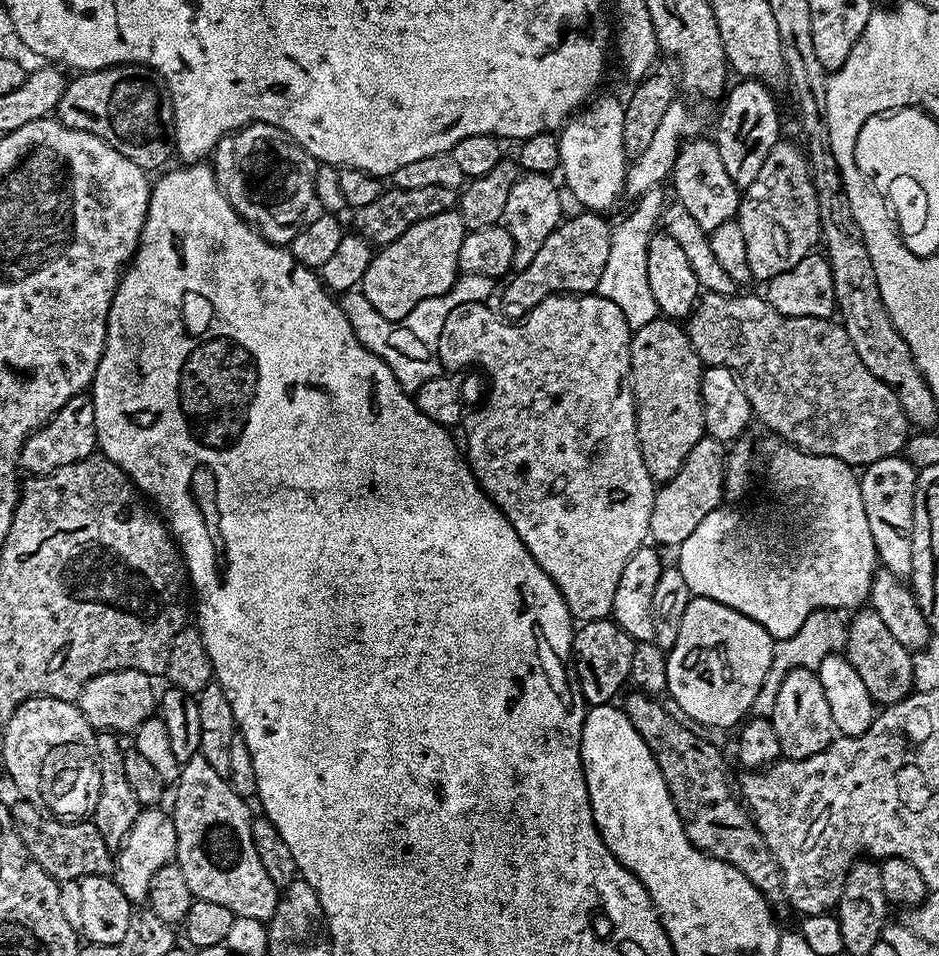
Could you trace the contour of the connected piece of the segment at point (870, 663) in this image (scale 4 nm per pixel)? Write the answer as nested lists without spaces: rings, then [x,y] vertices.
[[[861,607],[853,616],[856,617],[846,624],[846,655],[854,670],[858,670],[862,682],[866,682],[866,690],[870,690],[873,701],[880,706],[905,700],[914,688],[913,653],[904,648],[902,642],[894,642],[894,634],[890,634],[890,630],[872,607]]]

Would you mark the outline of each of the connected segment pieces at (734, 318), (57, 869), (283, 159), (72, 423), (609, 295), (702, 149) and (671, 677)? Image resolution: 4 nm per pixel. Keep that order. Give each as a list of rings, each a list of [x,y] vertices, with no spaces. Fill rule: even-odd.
[[[704,292],[697,299],[692,315],[687,317],[686,331],[692,343],[692,349],[698,354],[701,365],[710,368],[730,368],[738,374],[744,385],[746,398],[752,404],[753,417],[757,421],[761,420],[770,431],[777,432],[784,439],[781,441],[787,442],[793,448],[799,448],[800,451],[808,453],[809,456],[833,456],[853,466],[867,466],[878,462],[882,458],[899,456],[905,451],[910,435],[908,416],[902,410],[894,390],[890,390],[890,386],[886,386],[886,382],[874,378],[874,374],[870,374],[870,370],[866,370],[866,362],[862,362],[862,358],[858,358],[858,350],[854,350],[854,342],[850,342],[843,324],[832,318],[819,320],[818,318],[783,316],[778,314],[778,310],[774,310],[774,306],[768,304],[767,299],[763,295],[740,295],[723,296],[717,292]]]
[[[17,799],[17,804],[11,805],[12,824],[16,828],[18,838],[22,838],[22,846],[32,856],[46,874],[50,874],[57,882],[79,880],[82,876],[112,876],[114,872],[114,854],[102,838],[100,831],[88,818],[53,818],[45,813],[43,808],[37,808],[29,800]]]
[[[249,124],[218,141],[215,156],[217,188],[233,210],[272,244],[291,245],[299,232],[321,216],[315,193],[318,161],[280,128],[272,124]]]
[[[81,394],[70,398],[36,432],[31,432],[24,440],[18,461],[19,467],[28,471],[29,477],[49,476],[62,466],[84,460],[97,451],[96,423],[94,422],[94,402],[91,395]]]
[[[660,190],[650,191],[641,196],[636,205],[637,208],[621,222],[613,227],[608,242],[606,254],[606,266],[602,270],[599,295],[605,296],[626,318],[629,329],[635,330],[646,326],[646,322],[657,319],[658,309],[656,299],[650,290],[650,282],[646,274],[646,258],[648,257],[648,240],[654,234],[658,221],[662,216],[666,199]],[[653,227],[653,228],[652,228]]]
[[[688,138],[680,145],[670,183],[676,187],[675,199],[678,203],[690,210],[694,222],[698,222],[698,226],[702,226],[704,232],[711,234],[715,228],[722,226],[722,222],[737,219],[742,192],[730,180],[730,175],[726,174],[715,139],[696,139]]]
[[[697,596],[686,606],[686,614],[682,614],[678,642],[666,653],[667,695],[672,696],[689,721],[697,720],[712,728],[735,729],[751,713],[754,698],[766,678],[766,670],[770,670],[773,647],[772,635],[757,620],[746,618],[738,610],[710,598]]]

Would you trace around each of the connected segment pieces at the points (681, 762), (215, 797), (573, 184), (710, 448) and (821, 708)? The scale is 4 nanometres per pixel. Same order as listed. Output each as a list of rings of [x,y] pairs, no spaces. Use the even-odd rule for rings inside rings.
[[[632,690],[629,693],[629,696],[625,695],[623,697],[625,700],[622,700],[624,713],[626,718],[630,718],[630,726],[634,726],[634,730],[638,730],[638,734],[642,734],[642,742],[646,742],[646,746],[650,746],[650,750],[658,762],[658,770],[662,770],[662,778],[670,790],[672,801],[678,810],[678,818],[686,830],[686,838],[690,838],[692,845],[700,852],[718,858],[722,862],[734,866],[742,874],[746,874],[746,878],[750,878],[752,885],[759,892],[763,892],[765,896],[775,897],[775,892],[779,893],[784,887],[784,876],[780,873],[780,867],[770,846],[766,846],[764,835],[756,829],[755,822],[749,816],[748,809],[738,799],[733,785],[732,788],[728,785],[728,772],[724,769],[723,754],[710,741],[699,740],[687,728],[689,725],[683,719],[675,720],[660,705],[659,699],[648,696],[639,690]]]
[[[196,755],[183,761],[180,766],[180,777],[174,785],[176,801],[170,807],[170,815],[176,831],[176,854],[174,862],[182,870],[186,878],[186,886],[190,886],[190,894],[197,900],[218,902],[218,906],[226,906],[236,917],[254,918],[269,921],[280,901],[281,889],[270,882],[266,870],[262,870],[262,861],[258,859],[258,850],[254,850],[254,834],[252,822],[254,812],[248,809],[249,801],[239,797],[229,784],[228,776],[218,774],[206,758]]]
[[[600,96],[589,99],[586,106],[581,107],[559,129],[558,139],[560,141],[560,167],[564,172],[563,187],[572,191],[572,196],[578,203],[584,204],[588,210],[605,210],[616,199],[621,198],[624,192],[624,181],[626,173],[626,157],[622,146],[622,118],[624,117],[624,104],[616,96]]]
[[[705,434],[698,442],[698,446],[694,446],[694,450],[690,450],[682,470],[678,470],[678,474],[674,474],[674,478],[670,478],[666,483],[657,487],[648,527],[651,539],[653,541],[656,539],[657,545],[679,546],[682,542],[686,542],[686,538],[690,538],[690,534],[694,534],[694,529],[702,526],[702,518],[706,518],[706,514],[717,511],[721,507],[720,500],[725,499],[725,463],[725,445]]]
[[[810,668],[790,670],[782,686],[778,686],[770,719],[778,734],[780,751],[790,760],[810,758],[821,752],[834,739],[830,705],[826,702],[826,694],[822,691],[819,675]]]

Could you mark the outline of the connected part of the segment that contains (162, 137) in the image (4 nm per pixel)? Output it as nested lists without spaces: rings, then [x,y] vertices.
[[[122,64],[97,72],[82,72],[65,83],[64,93],[54,116],[61,124],[102,138],[122,158],[130,158],[134,166],[151,170],[163,169],[168,155],[173,155],[170,139],[172,101],[159,83],[155,72],[138,64]]]

